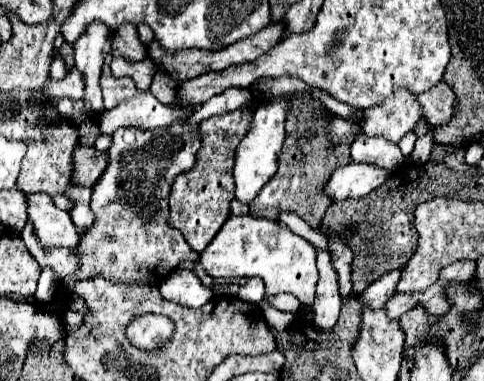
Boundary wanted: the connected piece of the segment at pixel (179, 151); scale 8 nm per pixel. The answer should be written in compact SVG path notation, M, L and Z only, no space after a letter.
M190 117L176 119L170 127L156 131L136 131L134 127L120 129L112 135L112 147L108 151L108 169L100 177L100 183L92 189L92 211L96 213L96 221L92 229L88 229L82 237L80 249L80 271L78 279L90 279L92 275L104 275L116 283L146 283L158 287L166 275L176 269L180 261L194 261L198 253L188 247L182 233L168 225L168 197L174 179L180 173L186 173L196 163L196 153L200 149L200 131L198 123L190 123Z

